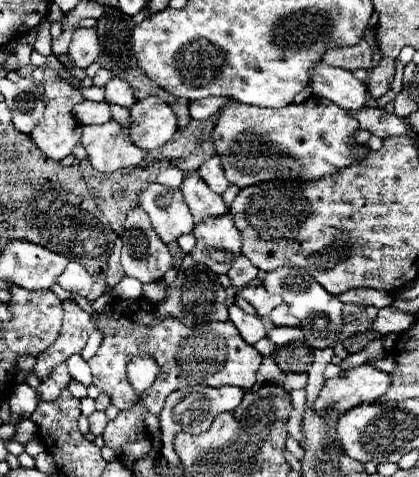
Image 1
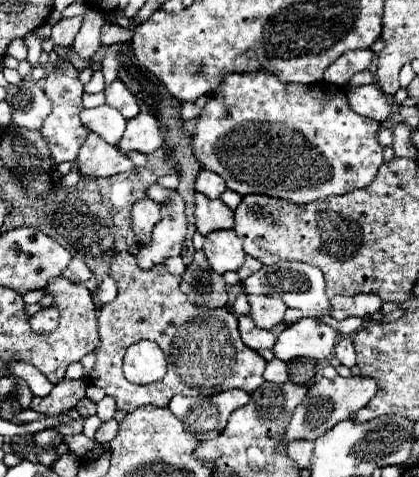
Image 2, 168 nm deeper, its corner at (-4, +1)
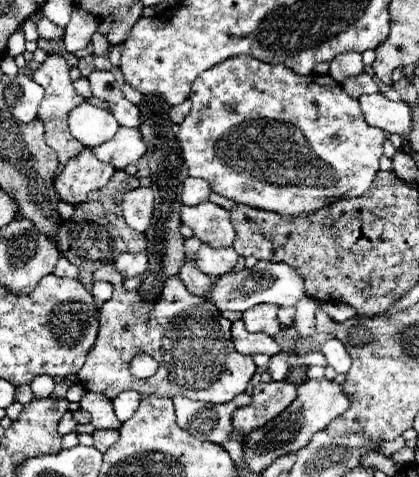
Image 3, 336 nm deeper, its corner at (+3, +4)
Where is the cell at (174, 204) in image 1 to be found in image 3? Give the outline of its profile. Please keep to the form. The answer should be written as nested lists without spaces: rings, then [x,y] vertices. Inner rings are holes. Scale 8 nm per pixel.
[[[142,252],[142,254],[120,254],[114,260],[114,264],[116,264],[116,270],[122,274],[122,278],[134,278],[148,268],[148,256],[146,256],[146,252]]]

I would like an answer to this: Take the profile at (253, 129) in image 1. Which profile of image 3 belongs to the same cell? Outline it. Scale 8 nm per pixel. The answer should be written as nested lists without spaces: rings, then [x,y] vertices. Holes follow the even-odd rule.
[[[240,54],[206,70],[190,92],[192,110],[178,130],[178,144],[190,176],[208,180],[220,196],[250,208],[296,218],[308,216],[342,198],[362,196],[382,156],[386,132],[366,124],[358,100],[350,98],[332,76],[296,74],[284,64],[268,64]]]

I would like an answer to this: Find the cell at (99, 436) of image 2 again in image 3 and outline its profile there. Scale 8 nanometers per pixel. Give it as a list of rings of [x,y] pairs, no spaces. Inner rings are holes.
[[[96,430],[92,438],[94,438],[94,446],[100,452],[106,452],[118,440],[118,432],[112,432],[112,430]]]

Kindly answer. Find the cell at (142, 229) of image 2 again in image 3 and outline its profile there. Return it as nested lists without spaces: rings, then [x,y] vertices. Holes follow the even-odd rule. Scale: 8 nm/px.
[[[152,188],[128,190],[122,198],[124,220],[132,230],[146,230],[154,212],[154,192]]]

